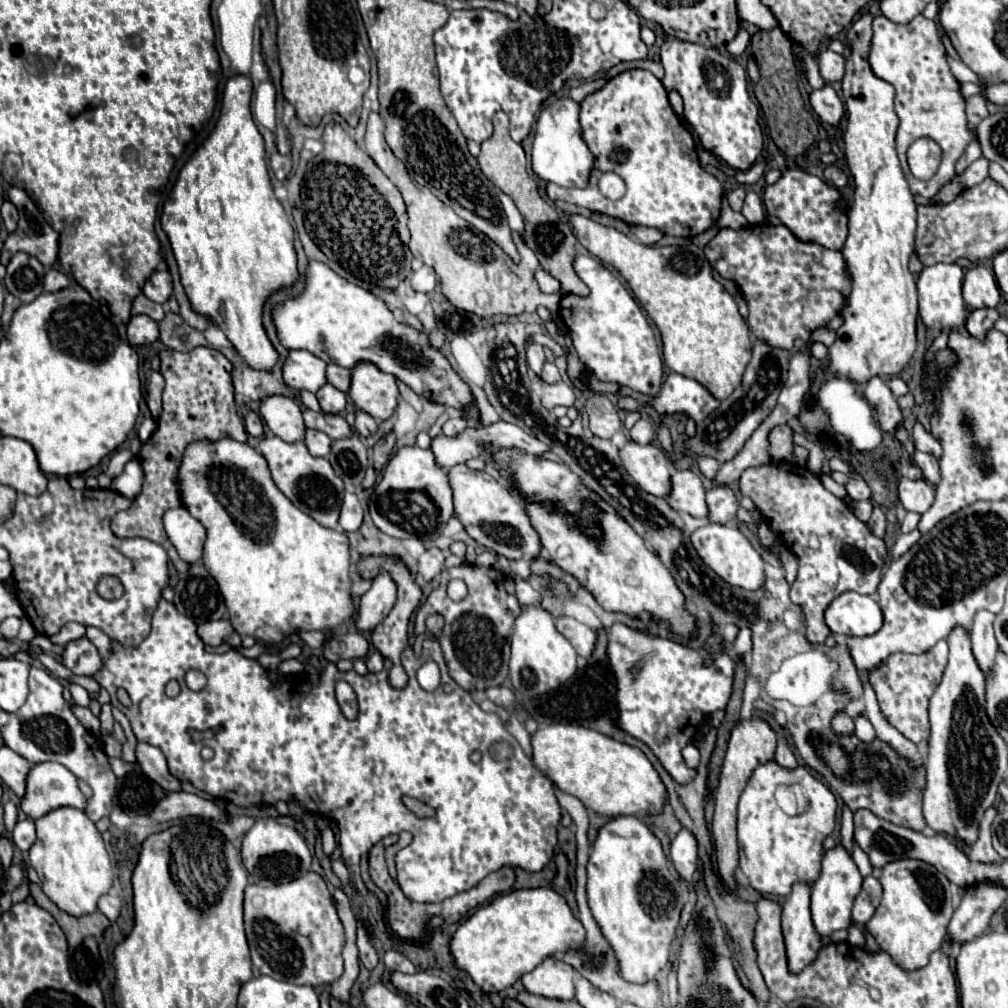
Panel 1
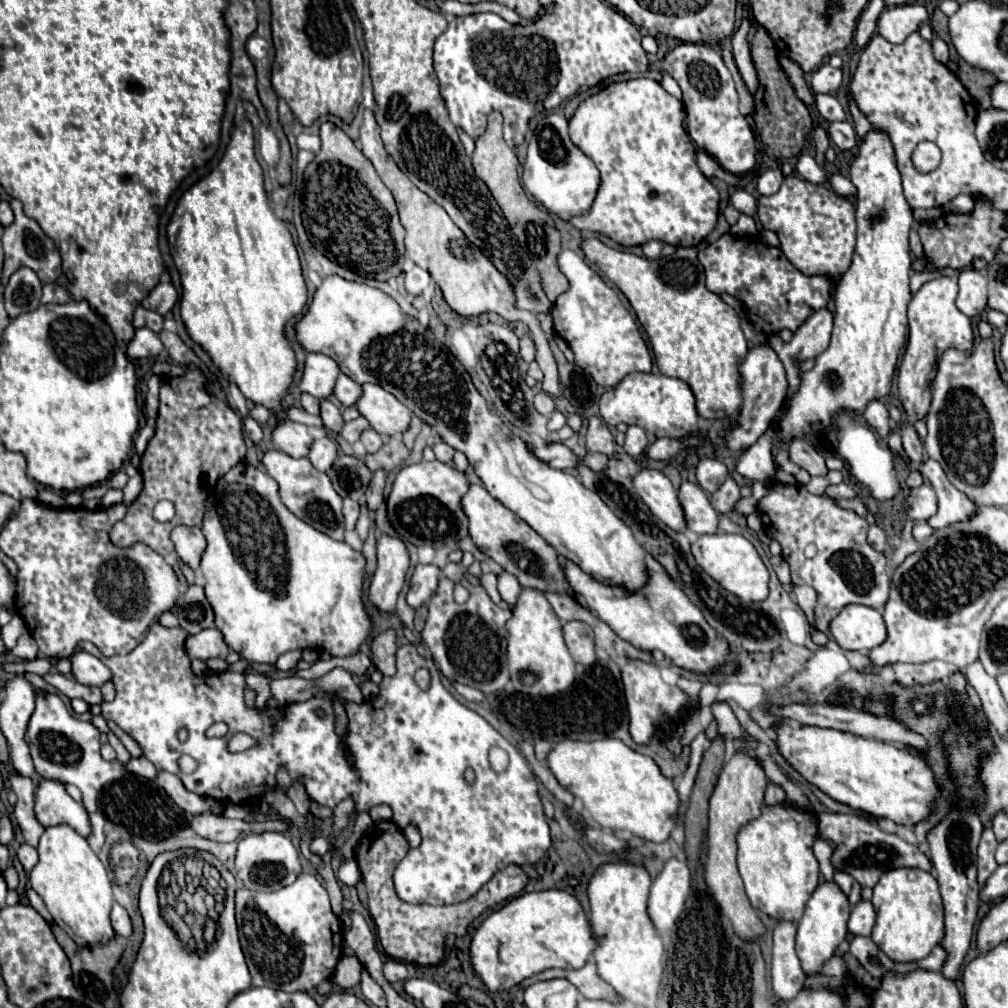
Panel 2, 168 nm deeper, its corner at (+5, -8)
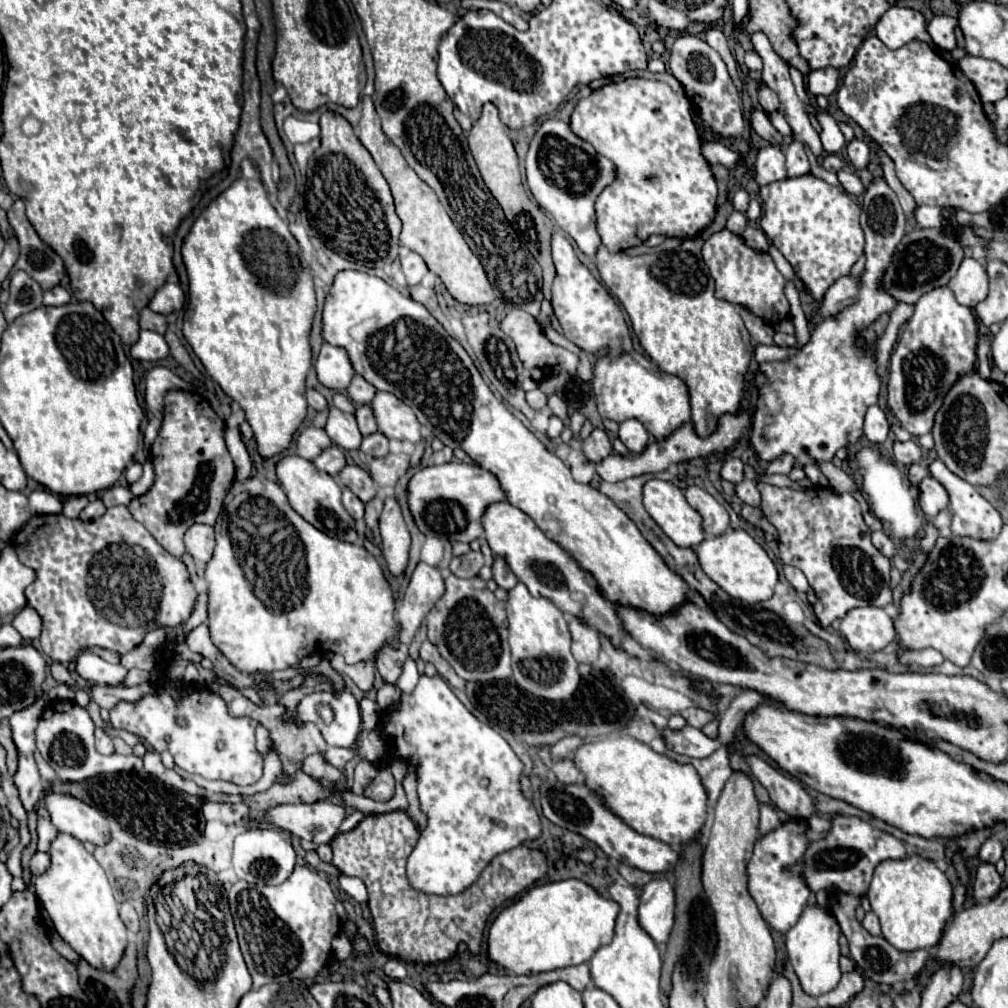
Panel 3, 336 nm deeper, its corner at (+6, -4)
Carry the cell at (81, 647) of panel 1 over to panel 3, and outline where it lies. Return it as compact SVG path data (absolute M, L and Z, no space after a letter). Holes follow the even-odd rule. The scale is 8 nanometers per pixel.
M83 651L77 657L77 673L97 685L123 685L127 669L123 665L113 665L97 657L95 653Z

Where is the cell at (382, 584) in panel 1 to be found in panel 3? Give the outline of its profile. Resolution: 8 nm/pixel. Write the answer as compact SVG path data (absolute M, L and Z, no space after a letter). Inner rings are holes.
M395 495L385 499L383 515L379 519L381 539L383 539L383 557L387 561L391 575L401 575L405 569L405 557L409 555L409 529L403 521L403 513Z

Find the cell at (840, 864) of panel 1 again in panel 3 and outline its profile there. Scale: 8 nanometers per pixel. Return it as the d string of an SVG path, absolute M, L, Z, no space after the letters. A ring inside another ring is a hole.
M805 907L799 921L787 931L785 937L785 949L787 949L787 961L795 969L799 983L807 995L823 995L837 987L841 979L839 971L839 925L835 917L823 909L823 907Z

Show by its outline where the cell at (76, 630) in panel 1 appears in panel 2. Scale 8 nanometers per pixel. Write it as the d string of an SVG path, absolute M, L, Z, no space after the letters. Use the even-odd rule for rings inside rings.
M24 633L24 635L20 635L20 639L18 639L16 647L12 649L12 653L20 659L36 659L38 657L38 645L32 639L30 633Z

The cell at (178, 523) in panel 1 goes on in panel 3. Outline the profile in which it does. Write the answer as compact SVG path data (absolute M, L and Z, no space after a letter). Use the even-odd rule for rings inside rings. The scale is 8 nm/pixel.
M191 525L185 533L187 553L193 555L195 561L209 561L213 557L215 547L215 531L211 525Z

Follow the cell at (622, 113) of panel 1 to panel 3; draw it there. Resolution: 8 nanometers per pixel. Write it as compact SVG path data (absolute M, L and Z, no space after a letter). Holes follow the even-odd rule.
M625 79L581 99L571 115L571 131L617 165L617 179L597 197L597 231L611 253L641 245L649 235L693 239L715 217L717 181L701 153L701 137L691 117L691 103L663 81Z

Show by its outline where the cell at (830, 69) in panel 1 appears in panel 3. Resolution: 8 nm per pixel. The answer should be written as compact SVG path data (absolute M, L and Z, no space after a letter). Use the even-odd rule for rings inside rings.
M825 67L825 69L817 69L811 71L807 75L807 89L811 95L833 95L837 91L837 81L839 81L839 73L833 67Z

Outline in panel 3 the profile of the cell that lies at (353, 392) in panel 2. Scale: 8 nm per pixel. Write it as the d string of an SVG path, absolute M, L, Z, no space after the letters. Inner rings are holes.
M355 375L351 385L347 387L347 395L359 405L371 403L371 397L375 397L375 393L377 393L377 389L371 383L367 383L361 375Z

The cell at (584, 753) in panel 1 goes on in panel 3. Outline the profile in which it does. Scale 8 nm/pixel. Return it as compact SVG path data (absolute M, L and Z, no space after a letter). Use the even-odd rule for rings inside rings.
M633 737L589 741L575 753L575 765L585 775L585 785L605 797L609 809L637 833L669 845L687 845L697 839L709 809L709 797L693 765L683 765L655 753Z

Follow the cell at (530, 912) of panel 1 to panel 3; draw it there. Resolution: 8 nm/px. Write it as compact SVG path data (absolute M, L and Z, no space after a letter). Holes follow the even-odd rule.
M579 879L531 887L493 921L489 929L489 957L517 975L537 975L587 963L599 947L611 943L617 915L619 903L599 895Z

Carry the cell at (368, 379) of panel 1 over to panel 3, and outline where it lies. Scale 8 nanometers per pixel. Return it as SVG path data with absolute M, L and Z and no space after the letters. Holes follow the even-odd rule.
M379 391L371 401L379 431L389 439L411 441L419 443L421 437L421 423L417 421L415 413L409 405L399 401L393 393Z

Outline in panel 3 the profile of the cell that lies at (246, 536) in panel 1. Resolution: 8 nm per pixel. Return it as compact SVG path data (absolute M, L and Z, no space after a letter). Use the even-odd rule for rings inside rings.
M257 477L245 483L235 481L215 531L215 553L205 569L209 583L209 631L211 641L237 671L271 675L273 671L295 667L311 653L327 651L341 653L347 663L359 663L375 659L385 645L397 641L401 627L395 621L395 599L379 561L365 547L331 539L307 523L293 511L285 491L277 483ZM255 565L273 565L271 589L263 587L257 591Z

